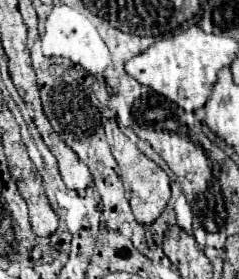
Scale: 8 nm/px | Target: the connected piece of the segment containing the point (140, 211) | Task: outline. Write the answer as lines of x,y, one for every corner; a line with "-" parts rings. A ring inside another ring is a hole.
111,119
107,121
105,125
105,133
107,133
107,141
111,145
111,151
113,151
113,157
117,159
119,167
121,167
121,173
123,173
123,181
127,183
129,191
131,191
131,197
129,197
129,203
131,203
131,209
133,209
133,215
139,223
143,225
151,225
165,209
169,197
171,197
171,181
169,181
169,175
155,163
151,161
149,157
145,157
137,145
127,139
121,129
117,127
117,121

